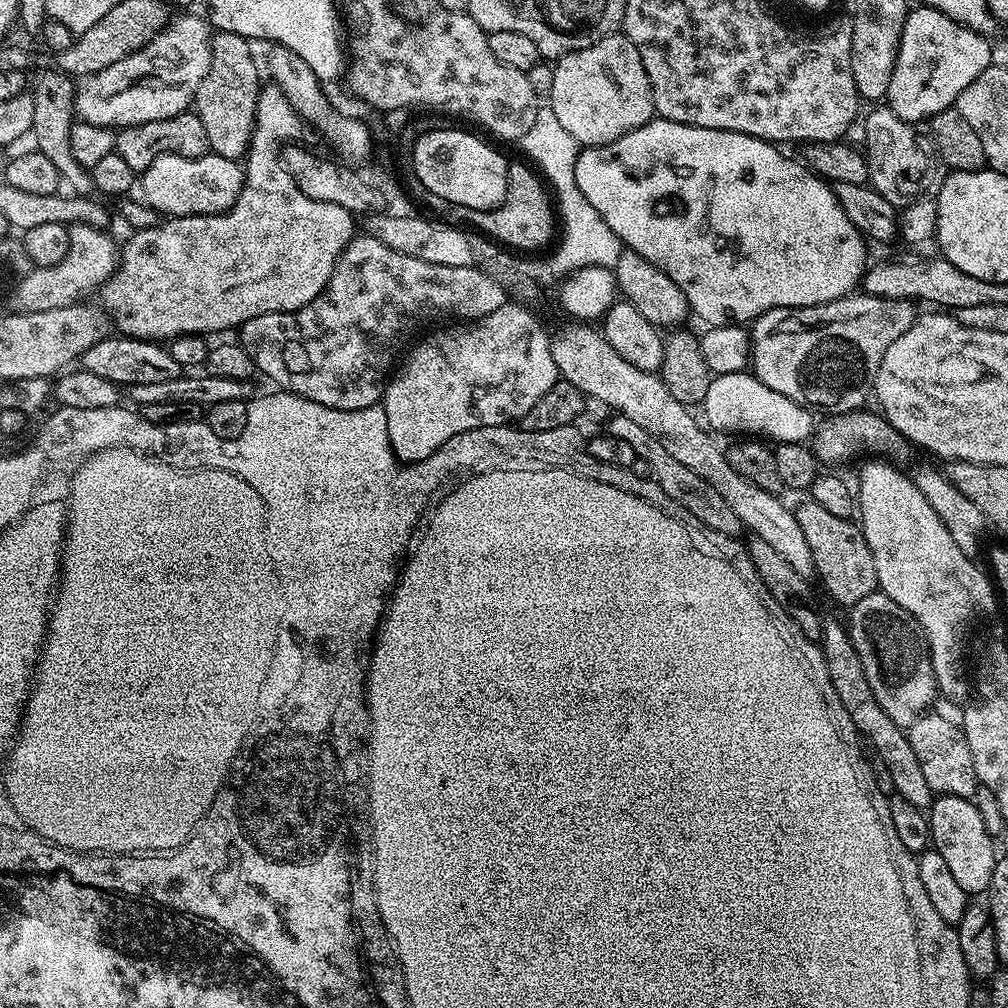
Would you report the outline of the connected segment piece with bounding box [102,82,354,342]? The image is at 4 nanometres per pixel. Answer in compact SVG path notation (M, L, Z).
M265 83L257 98L255 128L252 130L251 145L246 155L248 165L245 163L242 168L244 185L236 203L228 211L219 212L217 216L173 216L158 223L156 227L131 233L132 241L125 248L123 245L122 248L122 263L117 267L116 273L104 283L102 289L102 297L104 296L102 307L108 313L113 325L123 335L134 336L137 340L171 342L175 336L224 332L227 328L236 330L250 318L258 318L262 314L271 312L293 312L322 295L324 287L328 285L328 279L332 277L332 271L336 269L336 259L344 253L344 247L354 239L354 231L352 232L354 217L342 206L334 206L334 202L322 202L302 194L302 190L296 185L295 178L284 167L280 140L284 140L283 142L299 141L301 139L299 136L303 134L304 128L306 129L306 122L296 113L294 106L290 104L277 84Z

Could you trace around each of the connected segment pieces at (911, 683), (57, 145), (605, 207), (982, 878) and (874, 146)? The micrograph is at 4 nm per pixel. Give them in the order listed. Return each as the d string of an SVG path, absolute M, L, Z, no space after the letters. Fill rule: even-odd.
M879 590L862 598L862 602L851 605L849 612L852 613L848 622L846 620L846 628L854 634L858 658L862 658L862 670L866 670L866 682L870 682L870 690L880 697L882 710L886 710L886 714L895 721L901 719L900 712L907 718L925 715L933 707L932 699L938 696L938 685L932 675L932 653L928 651L928 640L919 624L898 606L898 602Z
M47 64L33 71L35 76L34 89L34 122L32 136L36 138L35 147L56 165L60 174L56 194L60 198L88 198L95 191L91 173L74 158L71 149L71 130L75 123L76 84L73 77L56 66Z
M653 118L640 128L630 130L622 139L612 144L594 144L585 147L579 153L573 168L574 178L586 202L594 206L614 236L620 237L631 251L639 254L643 260L651 262L658 271L667 274L680 287L682 294L686 294L693 317L697 316L698 319L705 320L703 322L705 325L714 328L723 324L744 326L766 314L766 310L805 308L849 295L861 283L866 271L866 261L869 259L868 252L864 249L865 237L861 236L860 231L852 225L850 218L846 218L835 191L799 159L791 160L776 148L779 147L775 143L757 140L756 137L741 132L702 129L698 126Z
M936 796L930 805L928 824L932 828L931 847L938 854L942 854L958 886L962 886L962 890L970 894L987 893L998 852L994 847L994 838L982 823L982 817L978 814L975 803L957 796Z
M878 106L864 122L866 148L864 155L868 161L868 176L871 187L881 193L887 201L897 206L927 194L936 195L948 173L948 169L933 147L931 139L916 128L911 121L898 118L887 106Z

